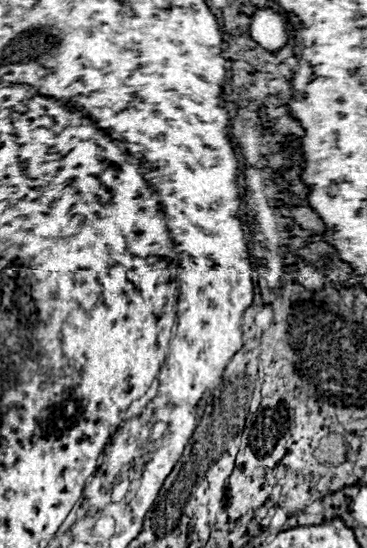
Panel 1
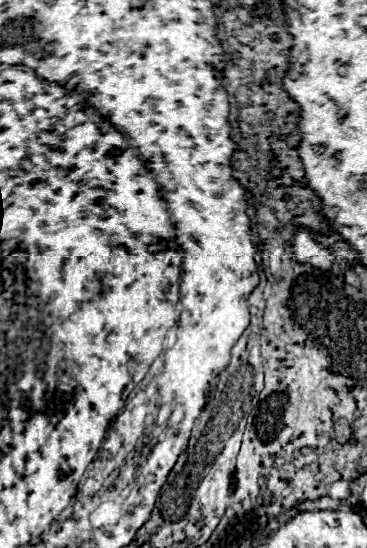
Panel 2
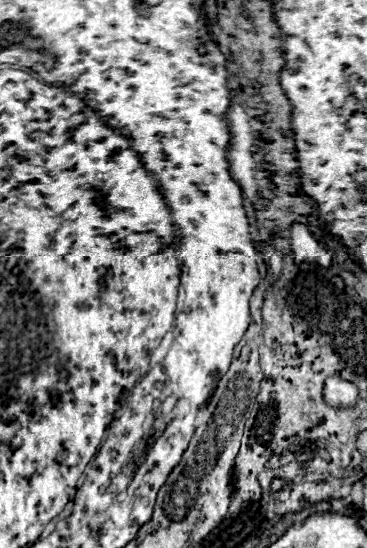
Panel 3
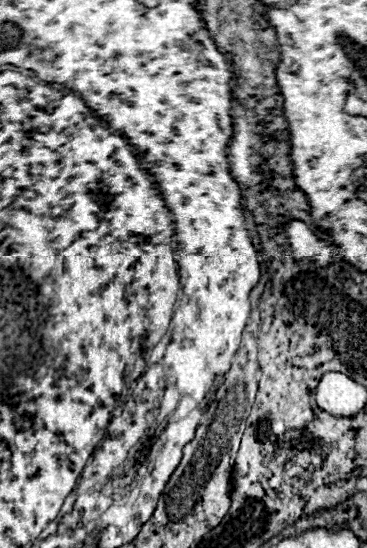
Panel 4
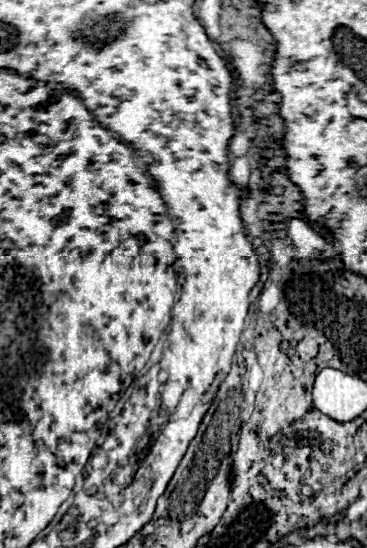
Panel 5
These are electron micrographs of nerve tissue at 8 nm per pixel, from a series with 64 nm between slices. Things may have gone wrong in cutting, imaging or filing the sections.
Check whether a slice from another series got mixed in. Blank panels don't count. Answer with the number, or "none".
none

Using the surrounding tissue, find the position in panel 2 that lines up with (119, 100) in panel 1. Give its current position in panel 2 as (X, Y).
(119, 84)

